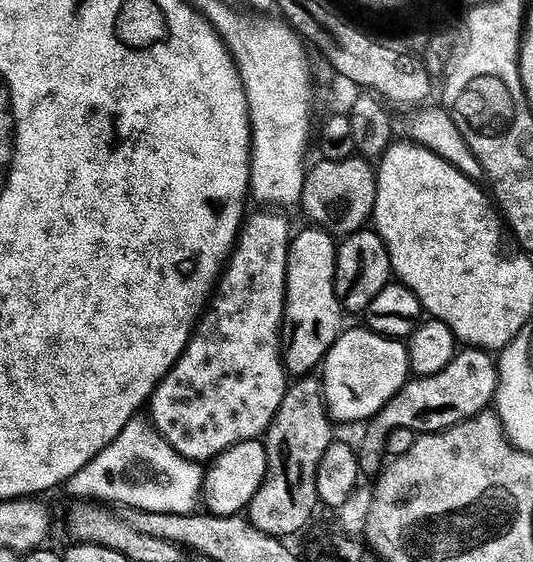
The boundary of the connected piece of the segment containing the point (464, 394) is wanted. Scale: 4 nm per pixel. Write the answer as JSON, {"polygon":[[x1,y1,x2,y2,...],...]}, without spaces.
{"polygon":[[462,348,457,357,439,375,410,379,394,395,377,416,368,422,365,442,359,445,362,474,377,475,382,472,381,457,385,453,385,440,391,431,406,429,418,435,446,433,473,417,480,416,496,402,497,388,501,385,499,361,492,352,484,349]]}

